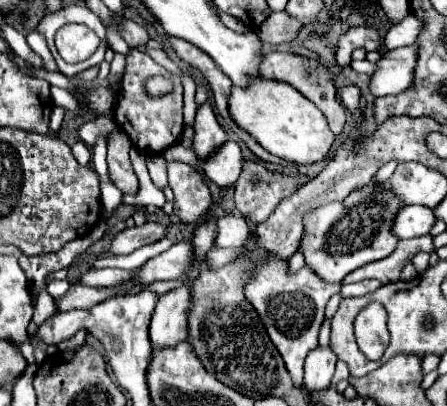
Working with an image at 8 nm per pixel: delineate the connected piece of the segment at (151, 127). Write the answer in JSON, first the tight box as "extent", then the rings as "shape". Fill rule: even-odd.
{"extent":[114,49,184,153],"shape":[[[132,49],[132,53],[126,57],[126,71],[124,71],[124,79],[121,81],[114,119],[120,125],[120,129],[124,133],[128,133],[134,147],[138,147],[140,151],[154,151],[154,153],[164,151],[166,147],[170,147],[172,143],[178,141],[178,137],[182,133],[182,127],[184,127],[184,123],[182,123],[182,83],[180,83],[180,79],[172,73],[166,73],[166,69],[162,65],[158,65],[148,53]],[[156,75],[162,75],[162,77],[170,79],[174,83],[174,91],[170,91],[162,97],[148,95],[146,81],[150,77],[156,77]]]}

